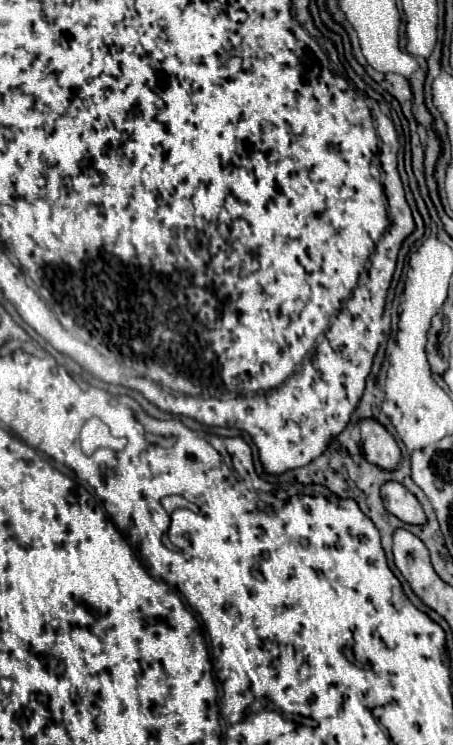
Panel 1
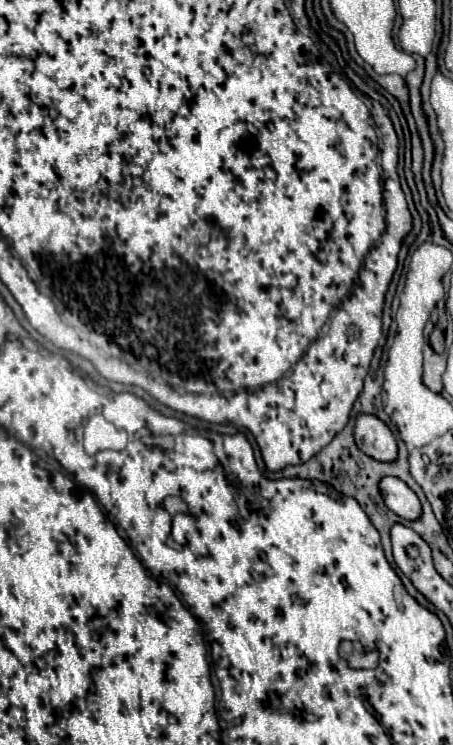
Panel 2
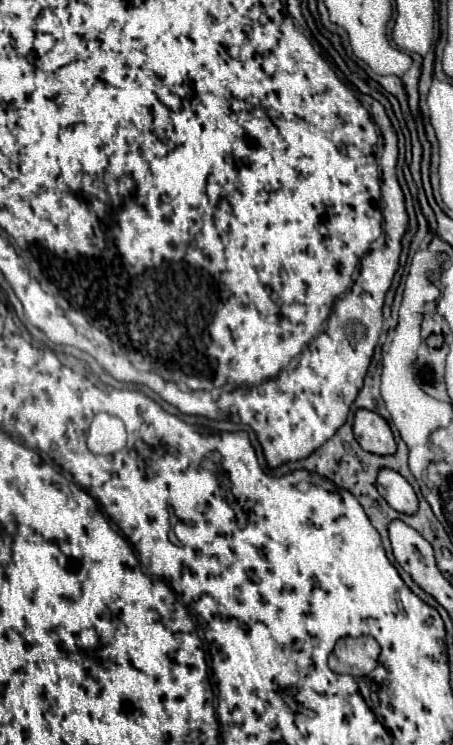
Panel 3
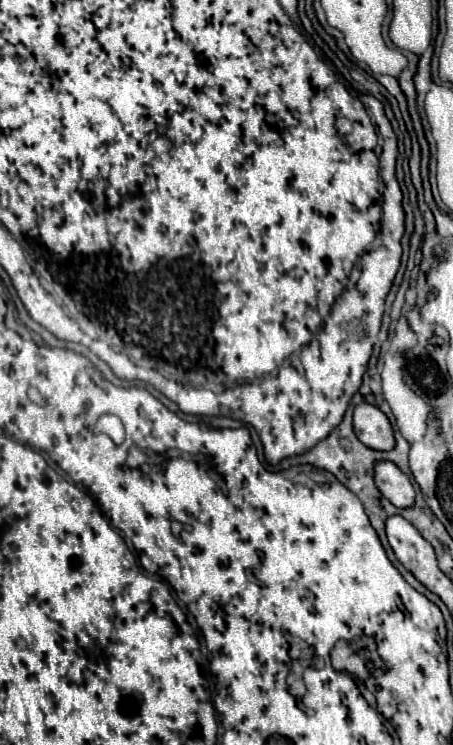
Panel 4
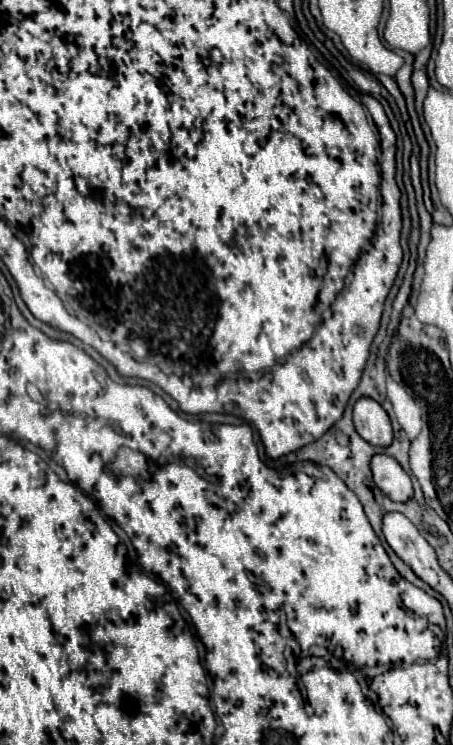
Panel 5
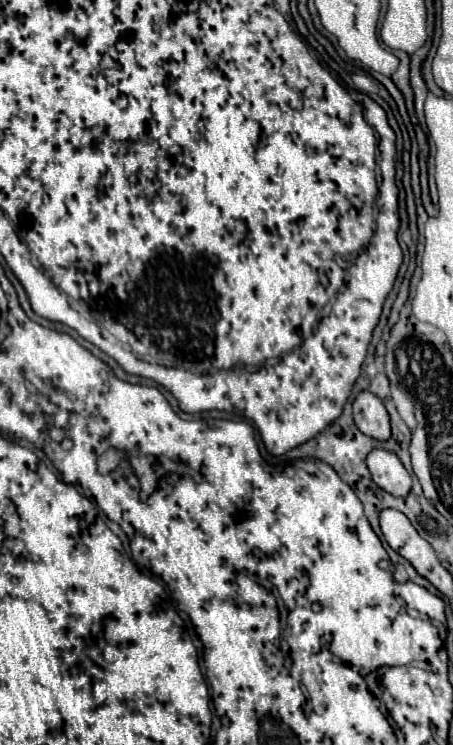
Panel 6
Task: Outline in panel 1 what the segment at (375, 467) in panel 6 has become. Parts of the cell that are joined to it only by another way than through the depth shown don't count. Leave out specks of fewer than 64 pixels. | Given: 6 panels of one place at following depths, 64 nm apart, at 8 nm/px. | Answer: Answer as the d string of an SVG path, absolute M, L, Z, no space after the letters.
M398 482L384 484L382 486L382 500L384 500L386 510L390 514L394 514L396 518L400 518L402 522L418 524L418 526L426 524L426 514L422 510L420 502L402 484L398 484Z

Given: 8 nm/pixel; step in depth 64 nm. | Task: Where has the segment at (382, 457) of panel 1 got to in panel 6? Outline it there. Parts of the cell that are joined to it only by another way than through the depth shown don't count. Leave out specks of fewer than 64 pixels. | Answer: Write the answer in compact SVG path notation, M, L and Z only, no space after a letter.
M360 392L354 400L354 422L358 430L374 440L390 438L390 418L378 396L372 392Z

